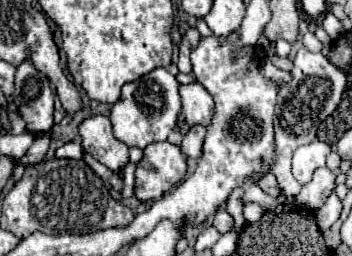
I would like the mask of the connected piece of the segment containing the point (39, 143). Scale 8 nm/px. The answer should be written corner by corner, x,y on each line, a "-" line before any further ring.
38,134
34,138
34,144
30,146
28,154
20,160
22,164
36,164
36,162
42,162
46,152
48,152
48,146
50,146
50,134

